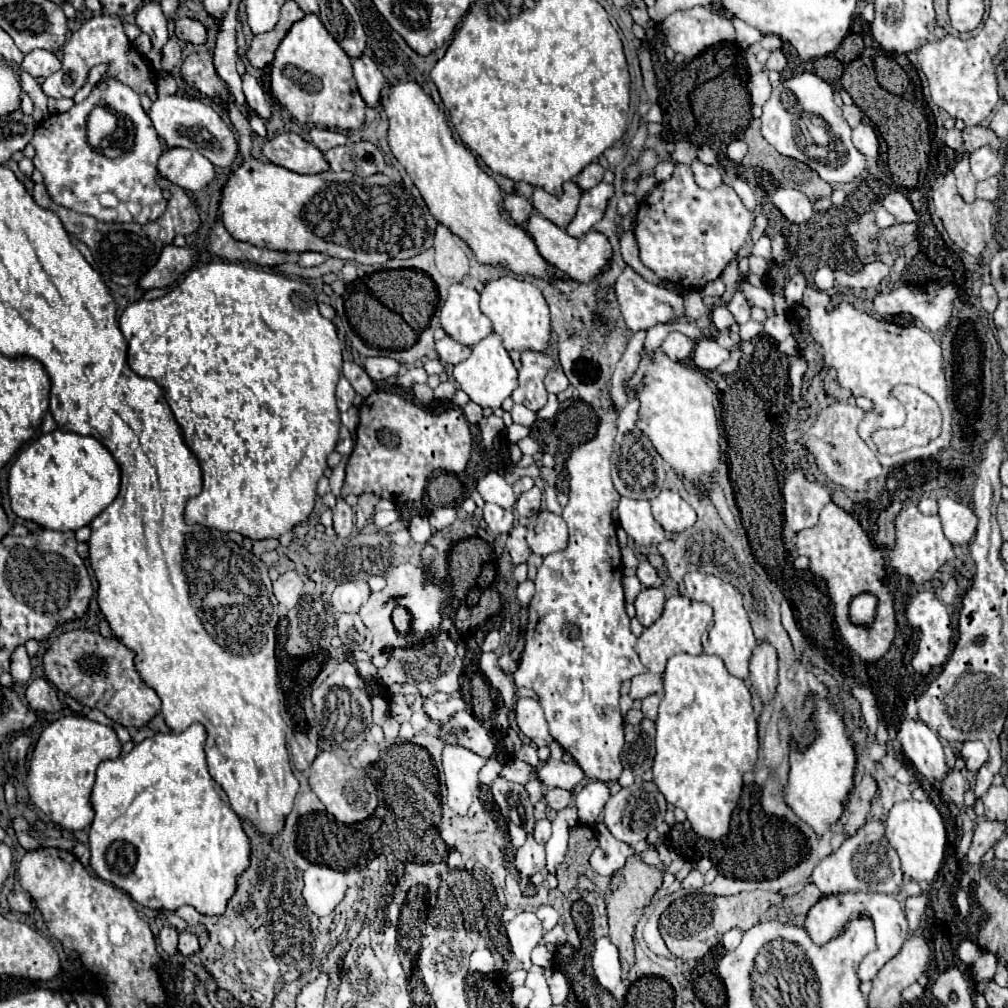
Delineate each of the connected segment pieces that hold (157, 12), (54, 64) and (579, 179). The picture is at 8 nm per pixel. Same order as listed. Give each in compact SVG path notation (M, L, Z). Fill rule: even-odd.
M145 3L139 11L137 11L137 19L135 19L137 27L147 33L153 41L153 49L147 57L149 65L153 67L153 71L157 75L163 73L161 69L161 47L167 43L167 21L163 17L163 11L161 11L161 5L159 3Z
M35 49L27 53L21 63L21 69L33 77L41 77L41 75L49 77L51 73L59 71L59 67L61 67L61 61L55 57L55 53L45 51L45 49Z
M589 163L589 165L575 177L575 183L577 183L581 189L591 189L591 187L595 187L597 183L601 183L603 173L605 173L605 169L603 169L599 163Z

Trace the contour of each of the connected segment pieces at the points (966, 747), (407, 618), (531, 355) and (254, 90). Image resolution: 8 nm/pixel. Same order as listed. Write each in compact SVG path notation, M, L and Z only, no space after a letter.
M967 741L961 747L961 759L965 761L965 767L973 773L979 771L979 767L987 761L987 747L979 741Z
M397 607L393 611L393 623L395 623L395 629L399 633L407 633L409 631L409 625L411 625L411 615L403 607Z
M523 351L519 369L519 387L513 391L513 401L521 403L533 411L539 411L547 403L547 389L543 379L551 369L553 359L545 353Z
M249 73L243 75L243 91L245 91L245 99L247 99L247 105L253 113L257 113L261 119L269 121L271 119L271 109L269 109L269 101L267 101L267 95L263 93L261 85L257 83L255 77L251 77Z

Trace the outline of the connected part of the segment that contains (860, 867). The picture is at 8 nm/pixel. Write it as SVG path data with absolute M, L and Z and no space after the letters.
M869 821L853 837L847 837L843 845L827 855L813 871L811 881L823 895L847 893L847 891L875 891L875 893L897 893L903 885L903 873L899 857L885 837L883 821Z

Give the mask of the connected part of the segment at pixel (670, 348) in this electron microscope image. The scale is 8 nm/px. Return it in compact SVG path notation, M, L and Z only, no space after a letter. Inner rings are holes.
M673 331L673 333L669 333L669 337L665 339L665 343L663 343L661 349L663 349L663 353L665 353L667 357L671 357L673 361L683 363L683 361L687 361L687 359L691 357L693 347L695 347L695 343L693 343L687 335L683 335L683 333L679 333L679 331Z

